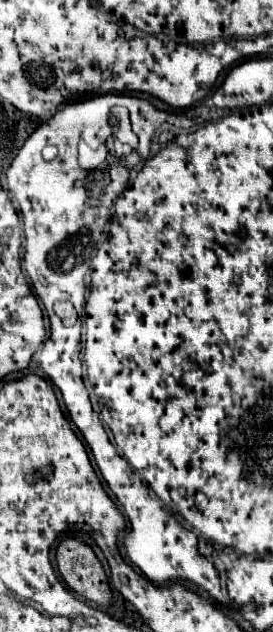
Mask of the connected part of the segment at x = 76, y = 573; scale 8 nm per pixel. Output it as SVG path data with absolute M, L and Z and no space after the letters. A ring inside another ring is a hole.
M65 537L56 550L57 567L65 583L97 605L111 605L111 589L103 565L93 549L75 539Z

